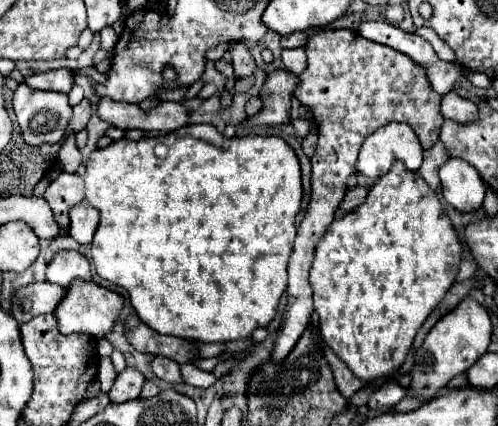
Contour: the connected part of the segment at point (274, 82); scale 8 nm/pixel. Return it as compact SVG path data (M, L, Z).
M285 68L267 74L265 84L259 94L263 100L263 110L255 114L253 118L247 118L247 124L253 128L253 126L265 126L265 124L273 126L273 124L289 122L291 98L299 82L301 82L299 76L291 74Z

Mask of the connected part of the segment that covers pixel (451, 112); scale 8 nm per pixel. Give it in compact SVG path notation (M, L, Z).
M449 92L449 94L443 96L443 100L441 100L441 114L445 116L445 112L447 112L447 118L451 118L451 120L455 120L459 124L469 124L473 120L479 120L477 104L473 104L471 100L461 98L455 92Z

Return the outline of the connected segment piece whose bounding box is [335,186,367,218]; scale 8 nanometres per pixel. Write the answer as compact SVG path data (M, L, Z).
M361 186L347 190L347 194L345 194L345 198L343 198L341 206L337 208L335 218L343 218L345 214L353 212L357 206L361 206L361 204L365 202L365 198L367 198L367 190L365 190L365 188L361 188Z

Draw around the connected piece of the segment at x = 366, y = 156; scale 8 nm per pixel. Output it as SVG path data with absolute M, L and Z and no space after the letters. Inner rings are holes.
M391 122L373 132L359 150L357 170L367 178L379 178L395 162L403 162L411 172L419 170L423 162L423 148L409 124Z

